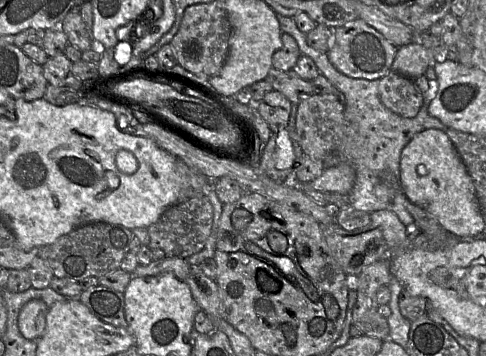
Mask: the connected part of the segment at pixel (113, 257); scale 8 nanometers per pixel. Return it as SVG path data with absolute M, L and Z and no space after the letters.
M104 222L87 223L60 236L54 243L39 248L42 258L53 275L80 282L88 277L100 278L120 267L124 256L130 251L132 230Z

